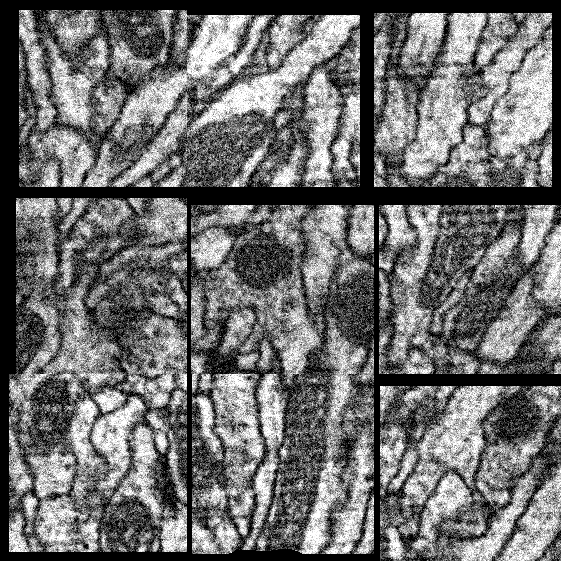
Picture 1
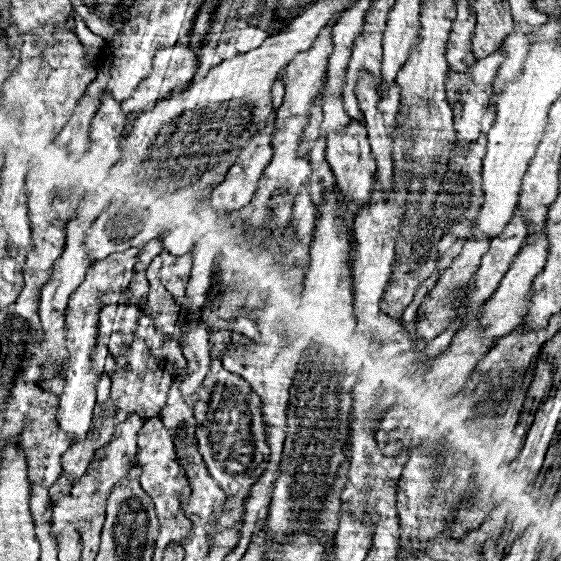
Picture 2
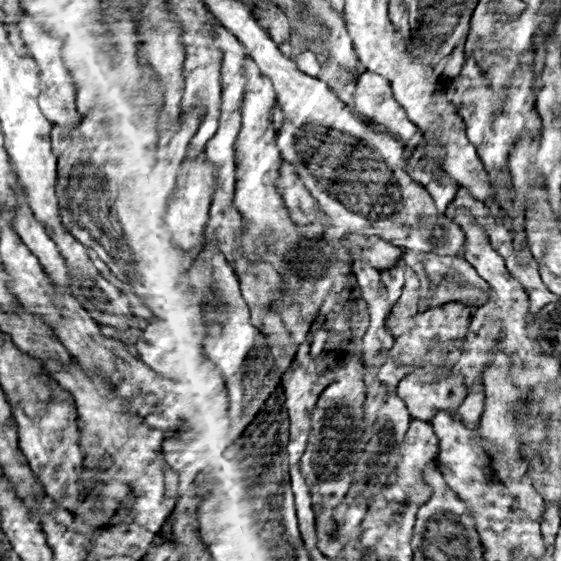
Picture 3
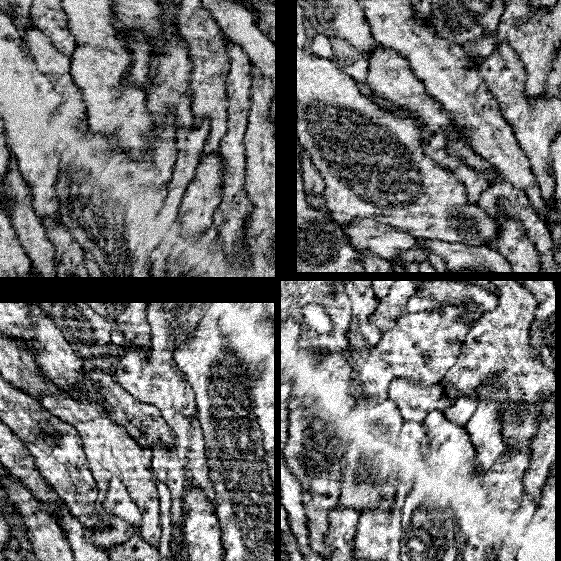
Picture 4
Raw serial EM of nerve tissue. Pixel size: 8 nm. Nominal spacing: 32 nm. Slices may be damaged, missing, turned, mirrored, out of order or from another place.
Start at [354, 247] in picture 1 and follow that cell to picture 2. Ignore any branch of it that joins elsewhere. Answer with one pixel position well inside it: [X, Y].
[351, 155]

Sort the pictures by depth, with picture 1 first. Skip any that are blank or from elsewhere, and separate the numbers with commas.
1, 4, 3, 2

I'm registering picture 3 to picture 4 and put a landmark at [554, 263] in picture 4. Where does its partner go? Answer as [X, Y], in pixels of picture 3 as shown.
[517, 266]

